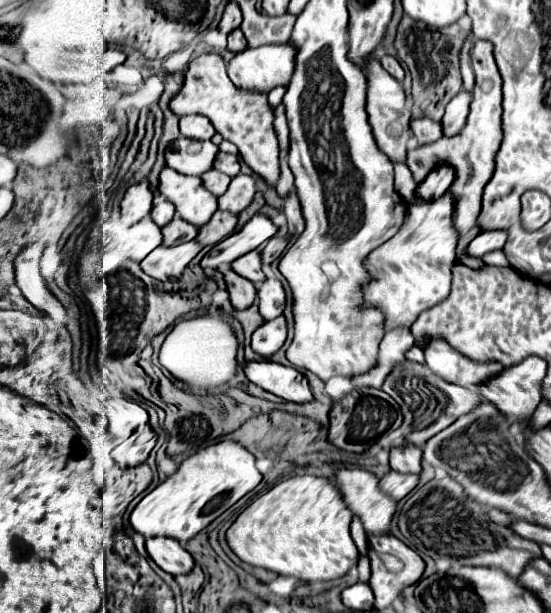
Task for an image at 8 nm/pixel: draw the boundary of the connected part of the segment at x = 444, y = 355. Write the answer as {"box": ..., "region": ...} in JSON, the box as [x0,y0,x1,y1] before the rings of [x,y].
{"box":[425,338,501,388],"region":[[[435,338],[425,350],[425,364],[443,380],[465,388],[475,388],[487,378],[501,372],[499,362],[469,362],[463,354],[457,354],[445,338]]]}

